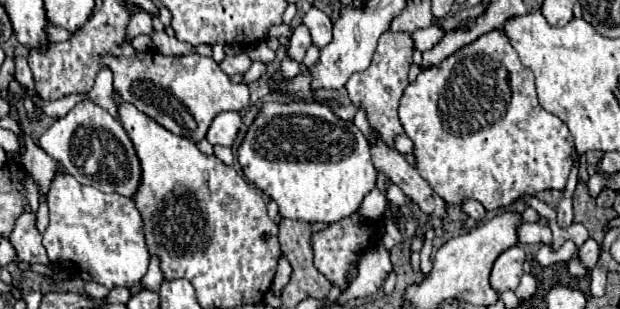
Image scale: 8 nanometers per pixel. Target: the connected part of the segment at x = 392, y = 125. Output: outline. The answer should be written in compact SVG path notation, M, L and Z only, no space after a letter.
M386 31L378 41L378 47L374 51L374 59L372 59L370 67L362 73L354 73L346 83L352 103L356 107L360 107L360 105L366 107L370 127L374 131L378 131L382 135L384 143L388 143L388 145L394 145L394 137L398 133L402 133L402 125L398 119L398 107L400 97L408 85L410 65L412 65L412 37L410 37L410 33Z

